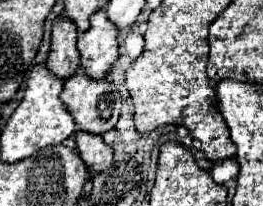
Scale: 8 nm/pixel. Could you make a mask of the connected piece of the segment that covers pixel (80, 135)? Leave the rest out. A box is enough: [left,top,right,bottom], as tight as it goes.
[75,130,113,174]

